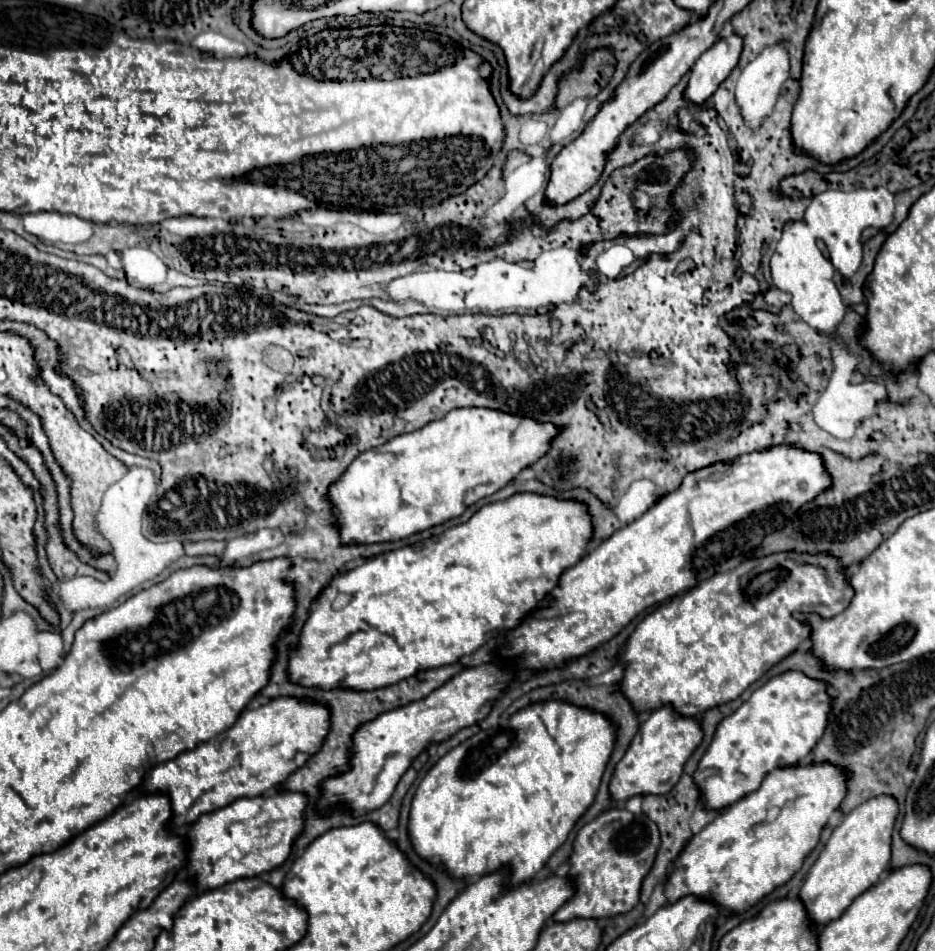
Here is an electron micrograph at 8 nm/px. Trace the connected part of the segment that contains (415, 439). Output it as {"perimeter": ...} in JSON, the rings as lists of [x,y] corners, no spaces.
{"perimeter":[[[488,407],[452,409],[446,417],[424,425],[418,431],[396,435],[388,443],[364,451],[332,485],[332,503],[340,513],[340,535],[344,543],[382,543],[398,541],[412,533],[440,525],[464,513],[466,507],[506,487],[522,469],[534,465],[550,451],[552,439],[562,429],[554,423],[542,423],[532,417],[512,415]]]}

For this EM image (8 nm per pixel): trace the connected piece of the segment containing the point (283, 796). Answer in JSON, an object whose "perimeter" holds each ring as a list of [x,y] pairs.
{"perimeter":[[[276,791],[268,797],[242,797],[200,817],[188,833],[190,877],[200,877],[196,889],[216,889],[230,881],[256,877],[280,867],[290,857],[292,843],[304,831],[306,805],[306,793]]]}

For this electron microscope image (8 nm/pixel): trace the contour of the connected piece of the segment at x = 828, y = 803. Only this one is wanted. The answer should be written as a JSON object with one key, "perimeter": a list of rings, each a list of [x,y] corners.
{"perimeter":[[[828,761],[778,767],[762,785],[718,813],[676,859],[664,895],[668,903],[684,895],[712,899],[722,909],[742,913],[784,885],[820,843],[820,831],[846,797],[846,769]]]}

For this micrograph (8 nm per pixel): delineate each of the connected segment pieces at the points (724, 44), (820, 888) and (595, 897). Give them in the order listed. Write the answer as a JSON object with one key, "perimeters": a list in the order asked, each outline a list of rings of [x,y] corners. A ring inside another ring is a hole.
{"perimeters":[[[[732,33],[728,37],[718,39],[708,51],[700,55],[700,59],[692,67],[690,83],[686,87],[688,101],[704,103],[716,91],[716,87],[736,67],[738,57],[742,53],[742,45],[742,37]]],[[[878,795],[852,809],[844,821],[832,831],[818,861],[810,869],[798,897],[804,901],[810,919],[824,927],[844,913],[844,909],[866,889],[878,883],[890,865],[892,831],[898,817],[898,801],[892,795]]],[[[614,807],[598,815],[594,821],[578,831],[574,853],[570,857],[570,877],[576,881],[576,895],[566,901],[556,913],[556,921],[570,921],[574,917],[604,919],[628,913],[640,901],[642,879],[654,865],[660,847],[660,833],[656,823],[642,815],[634,815],[624,807]]]]}

